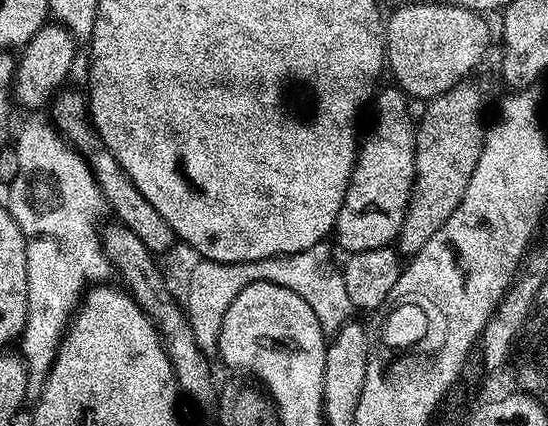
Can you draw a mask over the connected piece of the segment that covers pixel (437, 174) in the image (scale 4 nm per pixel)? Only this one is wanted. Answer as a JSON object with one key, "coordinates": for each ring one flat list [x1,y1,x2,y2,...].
{"coordinates":[[492,44,466,78,449,88,449,92,426,103,427,111,423,119,418,119,415,131,415,183,397,239,400,255,414,256,421,252,421,248,437,236,441,224,457,212,457,204,461,204,461,196,465,196,465,188,469,188,473,168,477,168,477,160,481,160,485,133,483,117,487,114,487,105,496,101,495,89,501,86,502,72,503,47]]}

